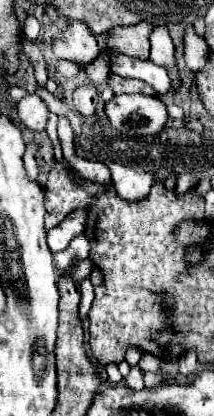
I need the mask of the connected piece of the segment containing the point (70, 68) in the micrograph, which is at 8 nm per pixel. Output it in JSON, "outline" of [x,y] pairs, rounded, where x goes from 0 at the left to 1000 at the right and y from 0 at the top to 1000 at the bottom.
{"outline":[[[285,144],[262,175],[280,175],[290,185],[355,185],[369,178],[369,156],[318,144]]]}

